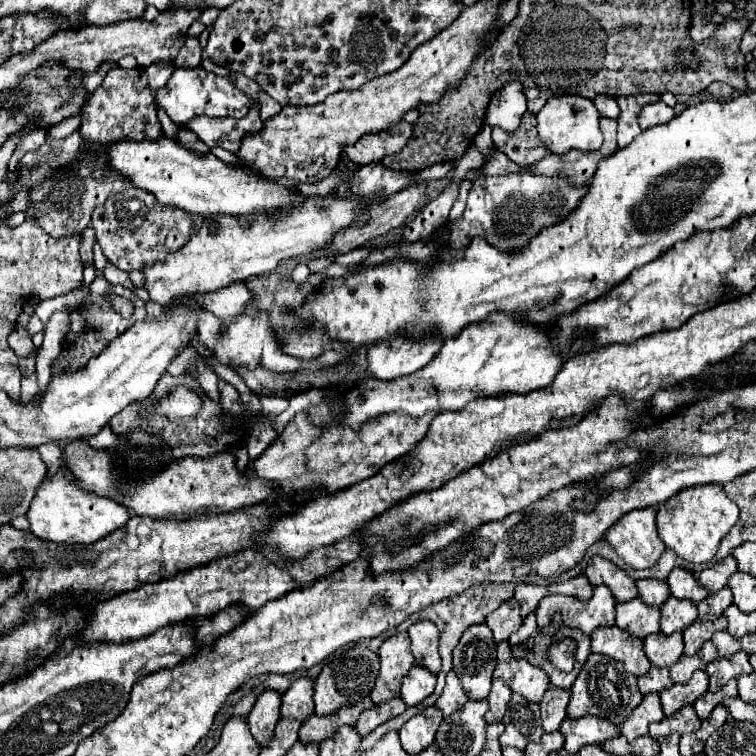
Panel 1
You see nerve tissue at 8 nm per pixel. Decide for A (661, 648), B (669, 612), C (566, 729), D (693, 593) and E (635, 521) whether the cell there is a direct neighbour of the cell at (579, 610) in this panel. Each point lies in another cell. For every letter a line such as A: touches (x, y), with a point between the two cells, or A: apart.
A: apart
B: apart
C: apart
D: apart
E: apart

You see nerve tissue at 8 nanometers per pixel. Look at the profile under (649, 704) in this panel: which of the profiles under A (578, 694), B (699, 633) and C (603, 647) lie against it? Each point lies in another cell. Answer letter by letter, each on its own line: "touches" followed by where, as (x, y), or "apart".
A: touches (631, 711)
B: apart
C: apart

